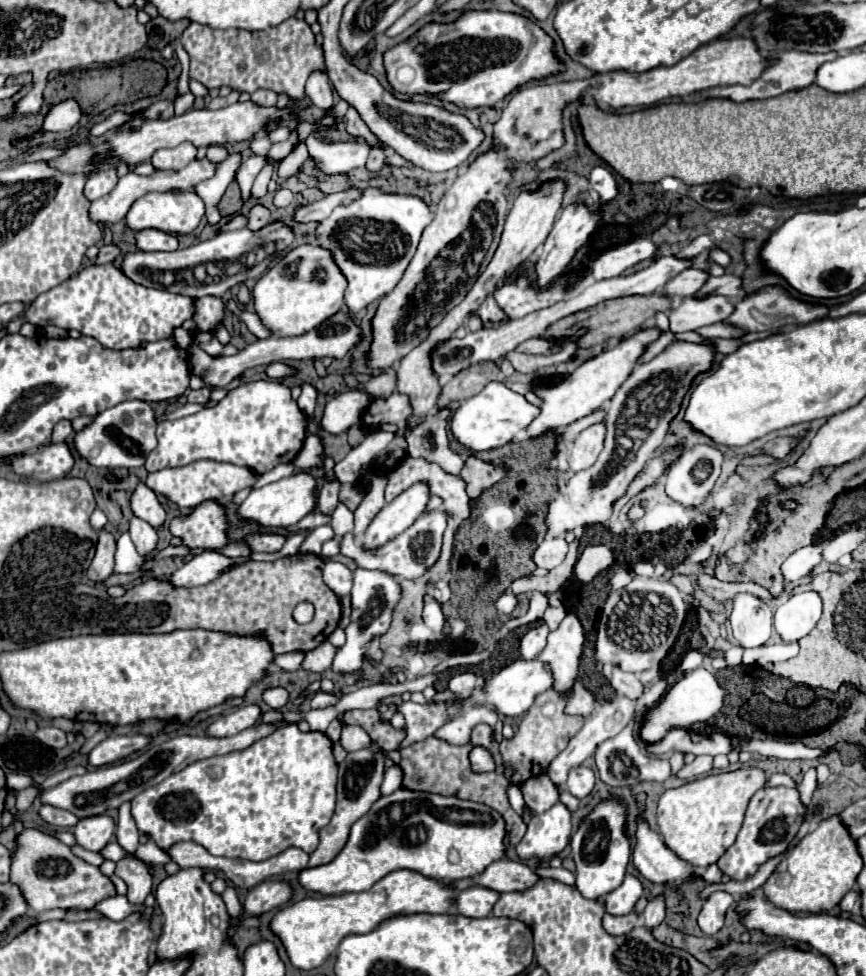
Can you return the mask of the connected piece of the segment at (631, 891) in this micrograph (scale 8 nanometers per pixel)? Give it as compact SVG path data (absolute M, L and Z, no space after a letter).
M626 874L624 882L616 890L612 890L610 894L604 896L606 912L610 912L614 916L630 914L634 910L634 904L642 896L642 892L644 892L644 888L642 888L640 880L636 876L632 876L632 874Z

